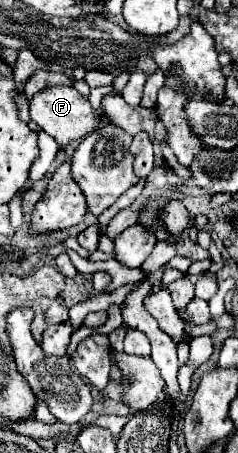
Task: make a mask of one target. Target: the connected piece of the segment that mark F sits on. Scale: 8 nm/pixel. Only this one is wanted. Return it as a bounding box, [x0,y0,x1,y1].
[30,85,106,149]

